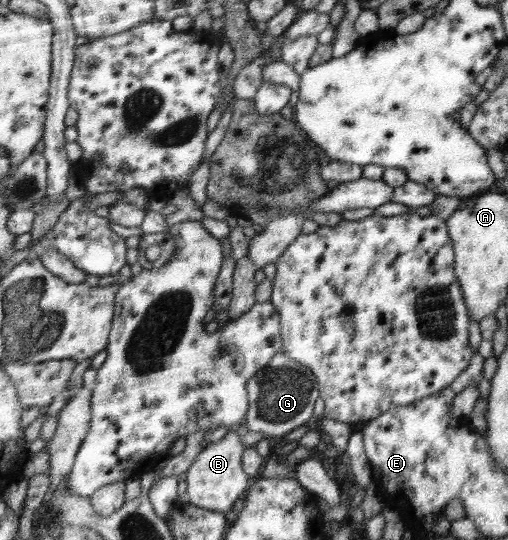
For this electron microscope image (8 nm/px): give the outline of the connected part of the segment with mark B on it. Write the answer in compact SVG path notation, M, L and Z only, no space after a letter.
M228 431L220 440L203 447L186 470L187 486L183 496L187 502L219 512L231 510L231 504L241 496L243 490L248 490L247 486L249 486L248 474L244 468L241 468L241 454L244 454L245 450L245 444L237 431Z

